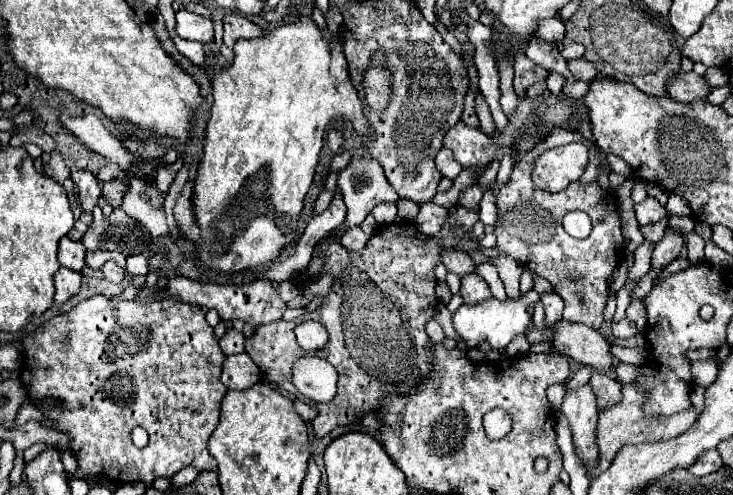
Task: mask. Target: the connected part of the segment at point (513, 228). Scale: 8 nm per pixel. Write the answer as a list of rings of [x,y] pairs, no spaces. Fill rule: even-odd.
[[[555,128],[544,142],[537,144],[520,162],[516,162],[508,182],[494,180],[492,184],[488,184],[488,190],[494,194],[498,208],[494,248],[528,266],[552,286],[558,286],[556,292],[566,302],[562,320],[586,324],[594,330],[598,330],[604,322],[602,312],[608,300],[608,278],[624,256],[624,236],[620,228],[618,202],[614,194],[600,186],[598,176],[602,172],[610,174],[610,166],[606,156],[596,148],[594,142],[586,140],[579,132]],[[572,142],[582,142],[590,148],[590,162],[582,178],[556,194],[536,188],[532,182],[532,168],[536,159],[546,150]],[[572,210],[582,210],[592,220],[592,234],[586,240],[576,240],[564,232],[562,218]],[[570,276],[582,276],[582,280],[566,282]]]

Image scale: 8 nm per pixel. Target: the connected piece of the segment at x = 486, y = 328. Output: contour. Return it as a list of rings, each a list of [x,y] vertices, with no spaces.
[[[530,290],[526,294],[520,294],[516,300],[506,298],[504,302],[500,302],[496,298],[488,298],[480,304],[462,304],[454,314],[454,328],[462,336],[462,342],[466,348],[472,348],[472,346],[476,348],[482,342],[488,342],[494,350],[502,350],[512,342],[514,336],[524,334],[528,330],[528,326],[532,324],[532,316],[528,308],[534,306],[538,300],[540,300],[540,294]]]

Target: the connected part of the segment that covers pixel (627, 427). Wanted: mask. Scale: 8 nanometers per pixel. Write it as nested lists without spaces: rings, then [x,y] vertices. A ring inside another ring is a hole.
[[[626,384],[622,388],[622,402],[616,404],[616,406],[610,406],[604,412],[600,412],[600,416],[598,416],[598,448],[600,448],[600,456],[598,456],[598,468],[596,470],[590,470],[590,476],[592,478],[598,476],[600,472],[606,472],[610,468],[614,456],[618,454],[618,450],[622,446],[674,438],[674,436],[686,432],[692,426],[692,422],[696,422],[696,418],[698,418],[698,410],[694,406],[690,406],[684,412],[672,414],[668,418],[646,416],[646,412],[644,412],[644,400],[646,400],[644,388],[640,388],[638,384]]]

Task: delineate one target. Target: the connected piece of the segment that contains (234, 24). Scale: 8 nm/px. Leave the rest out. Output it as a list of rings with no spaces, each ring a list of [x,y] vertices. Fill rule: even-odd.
[[[228,14],[228,16],[224,16],[222,22],[224,22],[224,44],[222,44],[220,54],[224,56],[226,64],[230,64],[234,58],[236,40],[258,38],[258,36],[262,36],[262,30],[260,30],[260,26],[256,26],[254,22],[250,22],[248,18],[244,18],[240,14]]]

